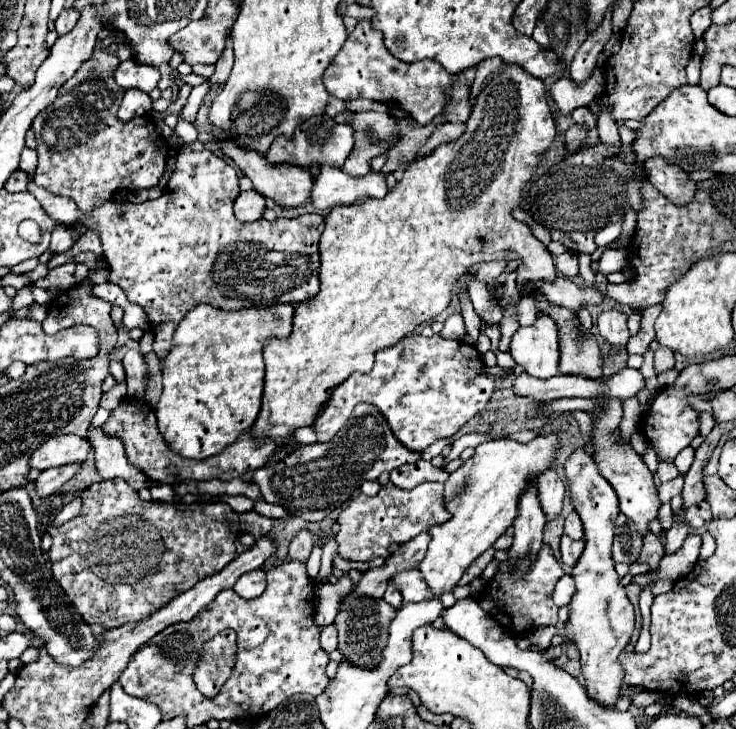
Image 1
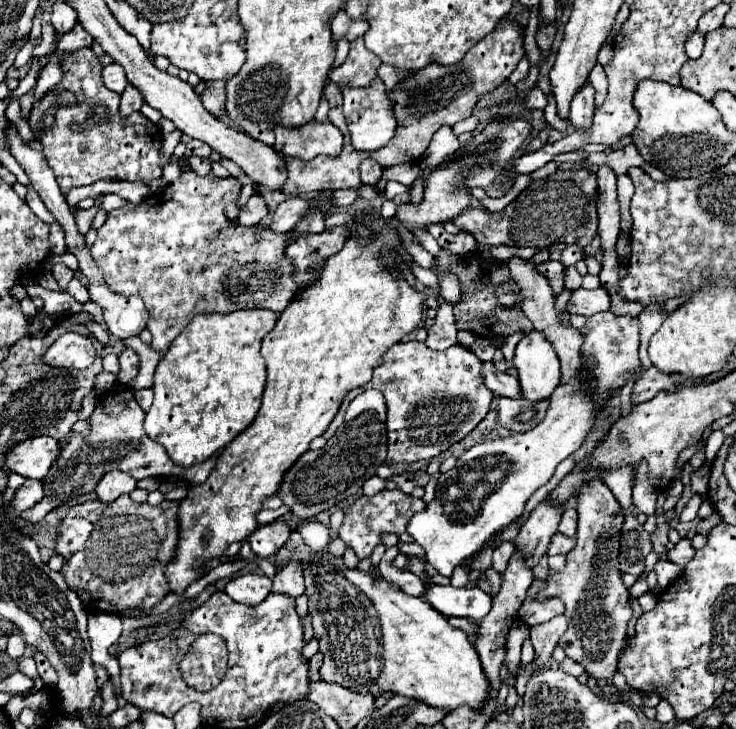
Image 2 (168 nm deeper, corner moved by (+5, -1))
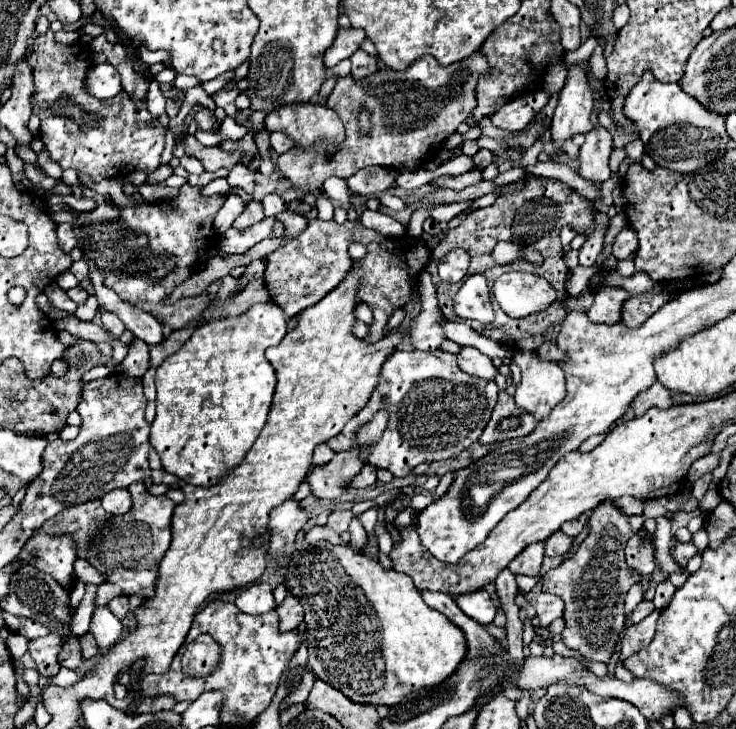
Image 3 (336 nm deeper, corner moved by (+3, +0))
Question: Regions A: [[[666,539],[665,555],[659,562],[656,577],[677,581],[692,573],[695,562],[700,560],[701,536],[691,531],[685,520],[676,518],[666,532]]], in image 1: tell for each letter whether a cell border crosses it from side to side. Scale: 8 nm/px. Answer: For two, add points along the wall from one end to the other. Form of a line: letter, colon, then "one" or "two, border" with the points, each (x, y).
A: two, border (691, 531), (677, 550), (670, 555), (665, 555)

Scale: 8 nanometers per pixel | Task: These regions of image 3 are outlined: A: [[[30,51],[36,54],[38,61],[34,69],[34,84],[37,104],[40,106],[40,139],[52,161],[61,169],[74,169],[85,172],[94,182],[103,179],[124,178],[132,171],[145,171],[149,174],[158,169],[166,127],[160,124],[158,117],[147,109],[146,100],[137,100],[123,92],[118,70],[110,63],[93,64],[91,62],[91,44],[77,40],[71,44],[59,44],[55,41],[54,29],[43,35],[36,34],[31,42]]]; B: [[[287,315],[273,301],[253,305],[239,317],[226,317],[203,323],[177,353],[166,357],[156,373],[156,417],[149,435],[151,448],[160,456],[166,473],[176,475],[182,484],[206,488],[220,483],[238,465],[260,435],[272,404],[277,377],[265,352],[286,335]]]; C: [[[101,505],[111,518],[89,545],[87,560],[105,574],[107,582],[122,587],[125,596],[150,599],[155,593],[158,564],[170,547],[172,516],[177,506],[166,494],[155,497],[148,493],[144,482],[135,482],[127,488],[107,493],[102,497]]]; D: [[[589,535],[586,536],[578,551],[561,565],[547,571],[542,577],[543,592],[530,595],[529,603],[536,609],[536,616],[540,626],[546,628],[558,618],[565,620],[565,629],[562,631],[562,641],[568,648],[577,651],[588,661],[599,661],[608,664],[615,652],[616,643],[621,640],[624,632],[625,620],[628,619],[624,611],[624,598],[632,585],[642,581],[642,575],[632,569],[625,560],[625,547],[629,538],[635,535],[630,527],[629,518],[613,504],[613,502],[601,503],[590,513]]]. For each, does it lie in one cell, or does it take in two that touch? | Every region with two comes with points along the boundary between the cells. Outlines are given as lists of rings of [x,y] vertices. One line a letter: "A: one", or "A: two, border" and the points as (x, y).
A: two, border (92, 65), (83, 78), (84, 89), (90, 95), (97, 99), (106, 99), (122, 92)
B: one
C: two, border (127, 487), (132, 502), (129, 511), (123, 515), (111, 516)
D: two, border (543, 592), (555, 594), (563, 602), (563, 617)

